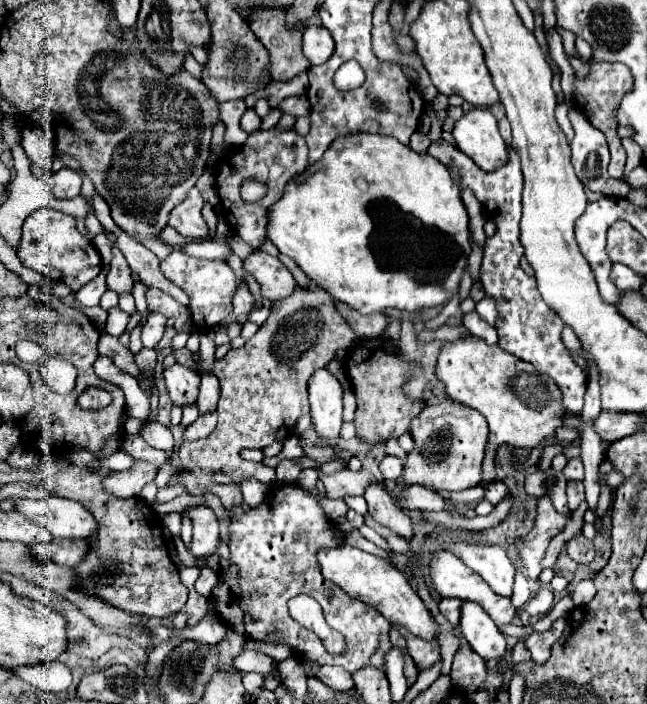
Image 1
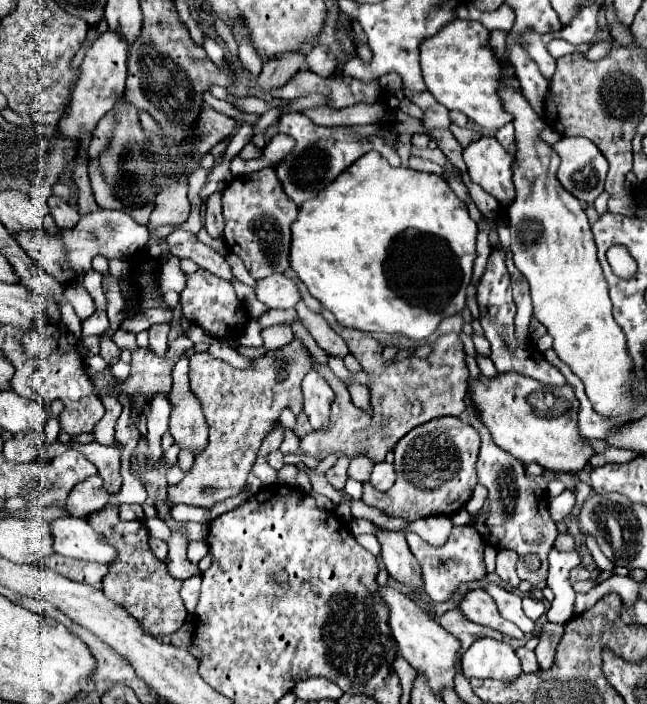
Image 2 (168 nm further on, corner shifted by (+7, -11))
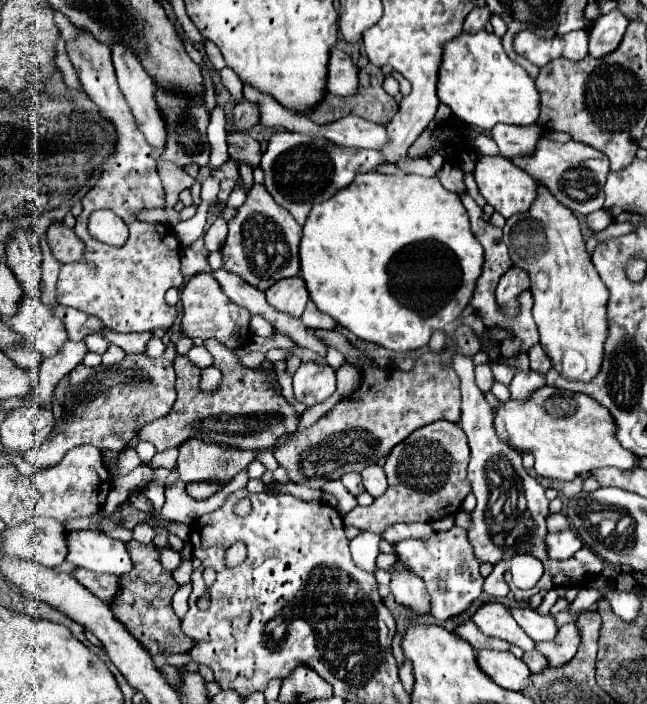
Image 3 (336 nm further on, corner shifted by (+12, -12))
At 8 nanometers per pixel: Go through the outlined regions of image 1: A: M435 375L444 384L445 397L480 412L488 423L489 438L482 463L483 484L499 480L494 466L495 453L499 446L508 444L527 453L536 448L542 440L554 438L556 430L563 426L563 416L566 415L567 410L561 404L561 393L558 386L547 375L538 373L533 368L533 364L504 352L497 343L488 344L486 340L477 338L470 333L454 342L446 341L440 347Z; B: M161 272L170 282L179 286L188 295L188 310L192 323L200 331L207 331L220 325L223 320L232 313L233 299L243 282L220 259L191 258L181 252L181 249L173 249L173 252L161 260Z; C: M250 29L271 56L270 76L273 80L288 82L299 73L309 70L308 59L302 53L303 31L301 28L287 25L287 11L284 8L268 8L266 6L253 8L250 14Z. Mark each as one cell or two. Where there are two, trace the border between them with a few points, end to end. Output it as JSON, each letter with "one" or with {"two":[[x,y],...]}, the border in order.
{"A":"one","B":"one","C":"one"}

